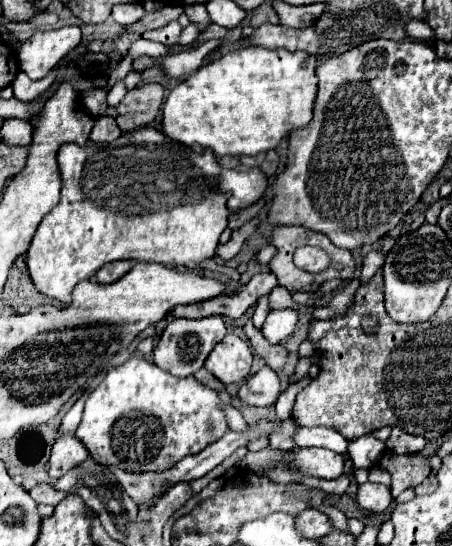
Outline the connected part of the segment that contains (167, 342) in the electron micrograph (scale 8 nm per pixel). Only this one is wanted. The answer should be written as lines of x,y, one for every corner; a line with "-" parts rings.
208,316
208,318
200,318
200,320
186,320
186,318
172,318
168,322
168,326
164,328
158,346
154,348
154,364
160,366
162,370
170,372
172,376
178,378
188,378
192,376
196,370
200,370
208,358
208,354
212,352
212,348
224,340
226,336
226,326
224,320
220,316

